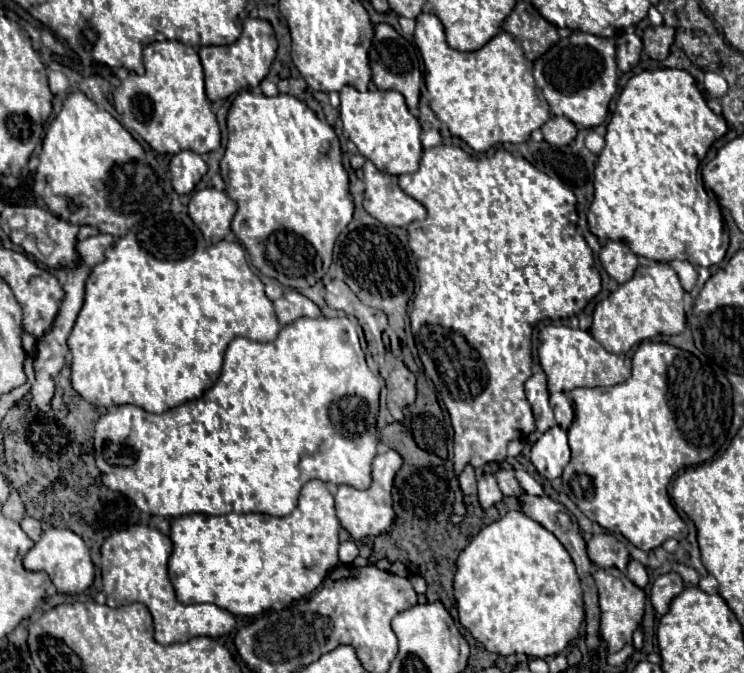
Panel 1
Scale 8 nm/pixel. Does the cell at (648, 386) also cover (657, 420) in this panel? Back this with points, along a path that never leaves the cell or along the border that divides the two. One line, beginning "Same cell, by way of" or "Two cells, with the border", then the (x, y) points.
Same cell, by way of (663, 403)

